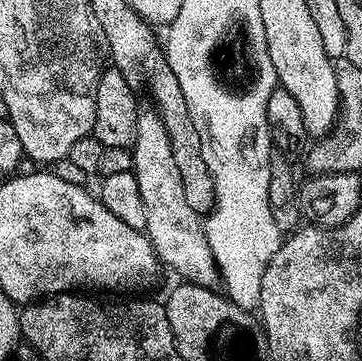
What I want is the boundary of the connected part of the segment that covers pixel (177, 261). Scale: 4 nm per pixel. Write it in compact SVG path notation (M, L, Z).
M143 107L138 113L138 121L136 122L136 138L134 139L132 145L132 151L134 154L134 167L132 171L134 177L136 178L136 182L140 186L140 194L144 198L144 218L146 219L146 227L144 232L149 239L150 245L152 245L154 248L154 253L156 253L159 261L161 261L165 267L167 264L172 271L179 272L179 274L182 275L179 277L181 277L183 281L192 284L204 284L207 286L213 285L215 283L213 280L217 281L220 273L218 271L218 267L216 266L216 262L212 258L212 250L208 246L208 238L206 237L203 217L196 210L192 210L192 206L188 206L188 198L184 198L184 181L180 178L180 169L176 167L176 157L174 157L172 154L172 142L168 138L168 130L164 128L164 122L160 118L160 114L153 107Z

